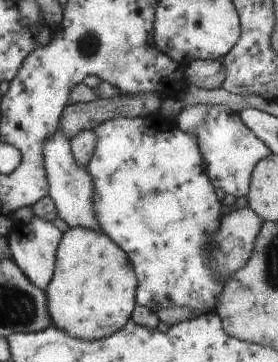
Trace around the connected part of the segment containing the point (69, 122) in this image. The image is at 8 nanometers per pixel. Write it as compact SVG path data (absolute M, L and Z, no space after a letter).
M122 94L112 98L96 98L93 102L69 103L64 108L61 119L61 131L70 141L84 130L94 130L96 126L112 118L133 118L157 113L164 97L126 96Z

